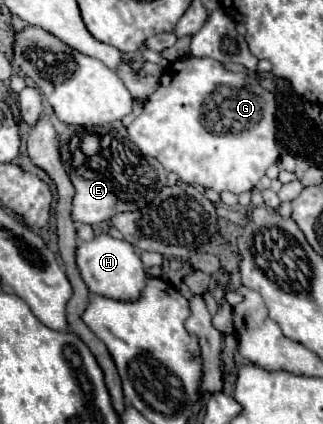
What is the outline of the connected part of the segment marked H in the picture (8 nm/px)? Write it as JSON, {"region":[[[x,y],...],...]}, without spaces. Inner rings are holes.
{"region":[[[99,234],[89,242],[79,242],[77,246],[77,266],[79,272],[87,284],[87,288],[93,294],[123,300],[123,302],[135,302],[141,298],[145,290],[145,266],[141,258],[135,254],[133,246],[125,240],[117,240],[109,234]]]}

